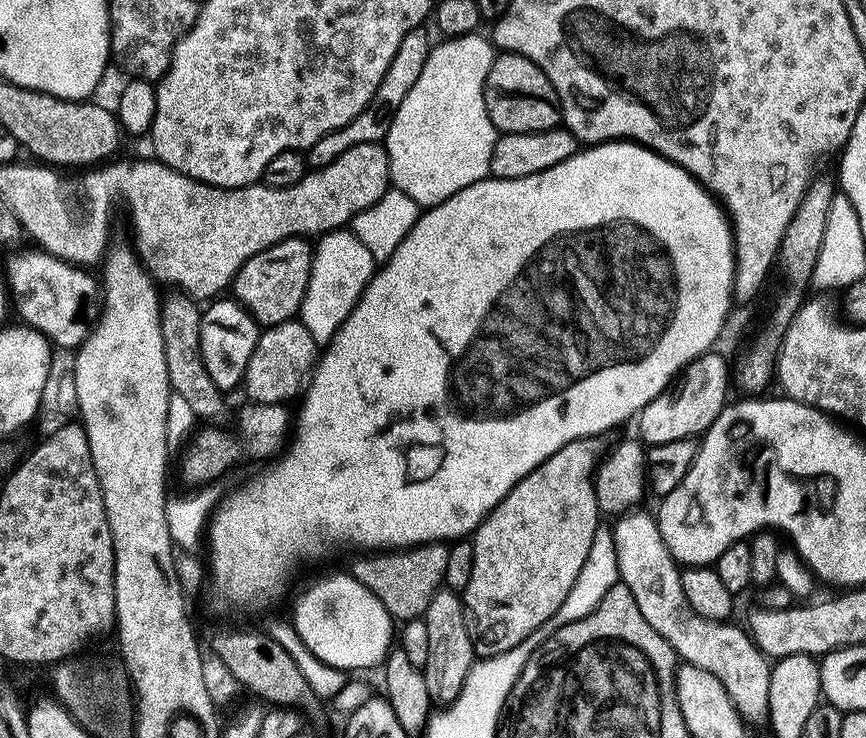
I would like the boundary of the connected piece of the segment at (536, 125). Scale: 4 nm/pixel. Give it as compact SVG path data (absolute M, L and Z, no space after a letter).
M512 53L497 55L494 66L487 76L484 101L492 125L501 135L513 136L522 133L546 133L559 129L563 112L553 84L540 67L529 59Z

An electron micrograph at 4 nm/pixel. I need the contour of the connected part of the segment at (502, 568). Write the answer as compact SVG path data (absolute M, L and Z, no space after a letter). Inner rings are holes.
M600 438L575 440L558 450L554 458L518 482L474 533L474 575L470 578L470 586L462 593L462 600L479 659L497 657L502 651L514 650L514 646L526 642L526 638L550 622L550 618L562 610L562 602L570 598L570 590L574 590L578 574L582 574L586 558L590 558L594 538L602 530L594 473L605 455L604 443Z

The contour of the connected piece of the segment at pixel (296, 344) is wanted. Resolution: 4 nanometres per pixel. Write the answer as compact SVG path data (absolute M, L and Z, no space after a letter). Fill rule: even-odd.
M299 318L263 329L254 358L250 358L250 366L244 375L242 388L248 391L247 399L253 404L287 405L288 400L299 401L311 381L312 373L316 371L321 355L321 345L314 342L314 334L306 330Z

